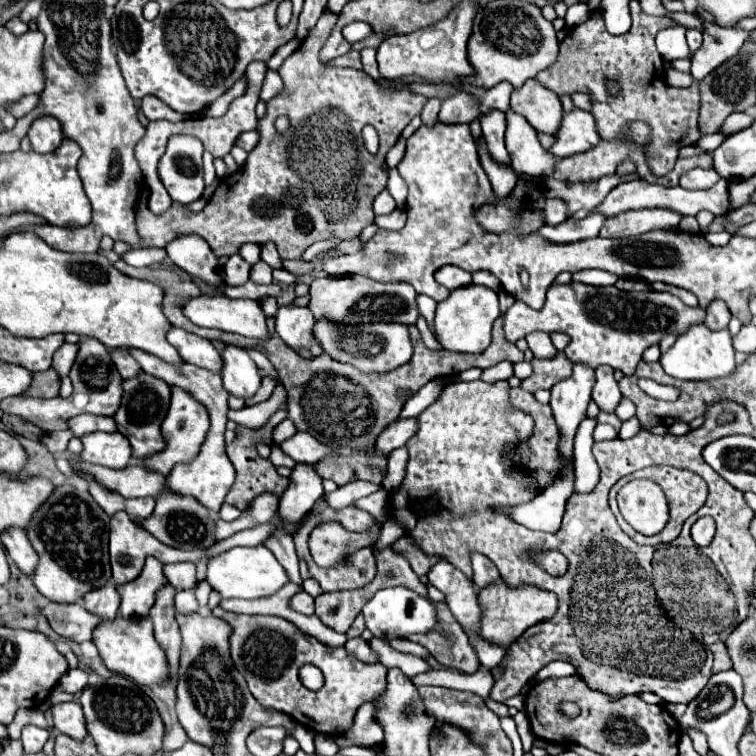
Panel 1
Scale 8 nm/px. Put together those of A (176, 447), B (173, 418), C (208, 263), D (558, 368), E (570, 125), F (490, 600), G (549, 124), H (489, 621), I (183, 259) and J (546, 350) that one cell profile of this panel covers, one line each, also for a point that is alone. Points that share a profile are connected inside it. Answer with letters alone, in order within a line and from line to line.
A B
C I
D
E
F H
G
J

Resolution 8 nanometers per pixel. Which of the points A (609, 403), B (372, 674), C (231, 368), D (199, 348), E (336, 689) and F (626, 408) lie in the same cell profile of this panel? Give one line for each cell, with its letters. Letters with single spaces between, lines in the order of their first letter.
A
B E
C
D
F

